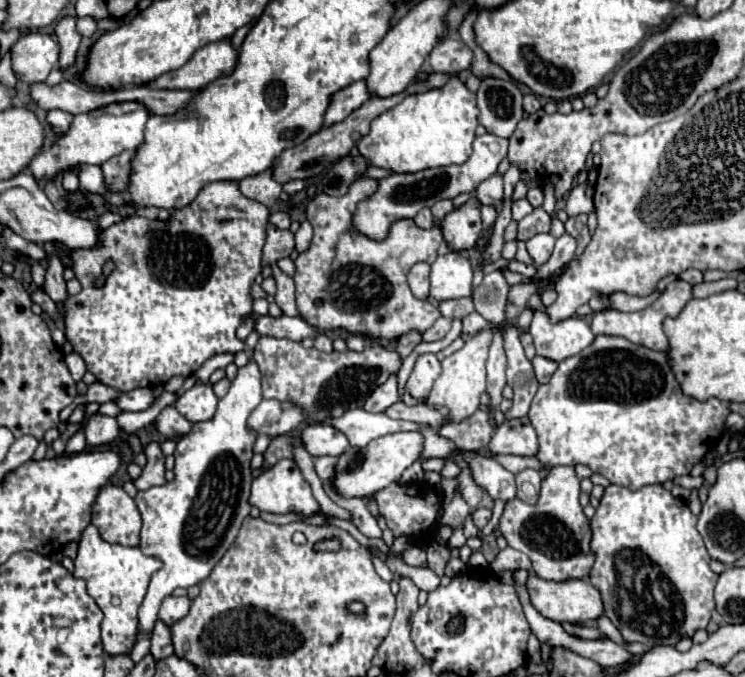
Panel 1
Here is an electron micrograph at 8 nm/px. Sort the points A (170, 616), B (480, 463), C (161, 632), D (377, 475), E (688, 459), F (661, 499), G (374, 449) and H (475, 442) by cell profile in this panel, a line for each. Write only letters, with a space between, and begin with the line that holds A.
A
B
C
D G
E
F
H

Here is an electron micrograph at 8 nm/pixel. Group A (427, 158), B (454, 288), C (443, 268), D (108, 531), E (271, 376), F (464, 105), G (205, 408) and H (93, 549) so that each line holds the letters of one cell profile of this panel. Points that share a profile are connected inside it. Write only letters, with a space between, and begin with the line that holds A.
A F
B C
D
E
G
H

